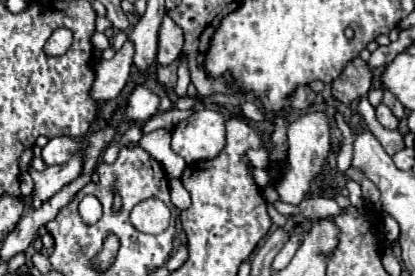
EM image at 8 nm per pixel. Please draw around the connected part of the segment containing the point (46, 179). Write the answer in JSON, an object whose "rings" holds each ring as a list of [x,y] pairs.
{"rings":[[[80,150],[78,154],[74,154],[74,158],[70,158],[62,166],[50,166],[44,172],[38,172],[31,167],[29,172],[36,184],[32,208],[40,208],[50,196],[54,196],[58,190],[62,190],[62,186],[66,186],[74,178],[78,178],[82,172],[82,166],[84,166],[84,152]]]}

